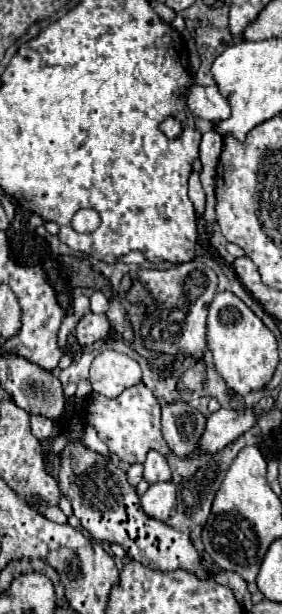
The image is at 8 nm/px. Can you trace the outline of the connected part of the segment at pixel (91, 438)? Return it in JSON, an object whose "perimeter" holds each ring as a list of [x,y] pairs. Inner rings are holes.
{"perimeter":[[[86,426],[86,430],[84,430],[84,436],[82,436],[82,444],[88,448],[88,450],[92,450],[92,452],[98,452],[98,454],[102,454],[104,458],[110,458],[110,452],[108,452],[108,446],[98,438],[98,434],[94,432],[94,428],[90,428],[90,426]]]}

